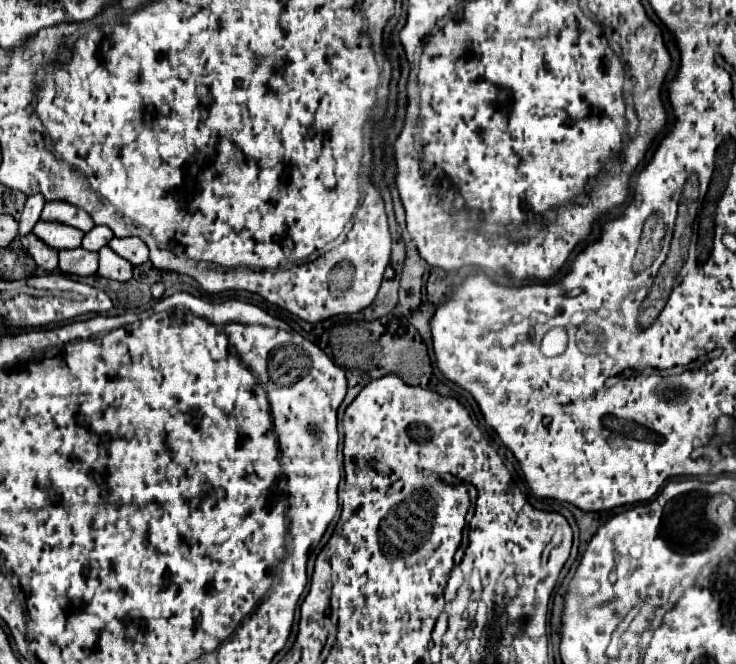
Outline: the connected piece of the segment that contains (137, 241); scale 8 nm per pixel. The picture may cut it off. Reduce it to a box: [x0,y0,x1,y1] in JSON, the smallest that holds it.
[109,238,149,266]

